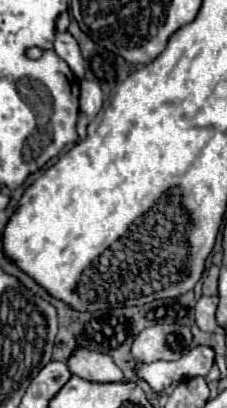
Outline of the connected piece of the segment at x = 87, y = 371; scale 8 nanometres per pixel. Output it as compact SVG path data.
M86 347L74 349L74 353L68 359L68 367L74 375L88 379L88 381L98 381L98 383L122 381L122 377L124 377L110 355L96 353Z

